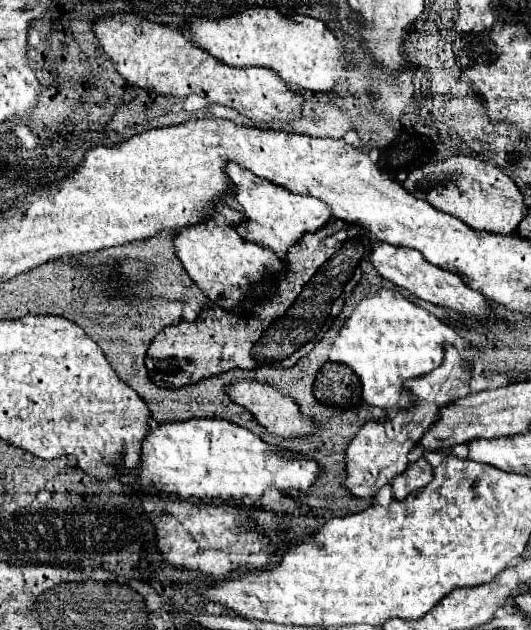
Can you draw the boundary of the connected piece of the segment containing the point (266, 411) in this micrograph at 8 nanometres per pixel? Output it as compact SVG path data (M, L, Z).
M241 380L241 382L235 382L233 386L227 388L229 390L229 396L233 402L241 404L243 408L247 408L261 426L265 426L269 432L273 434L279 434L283 438L293 438L293 436L303 436L303 434L311 434L315 430L315 424L309 416L303 416L295 404L295 400L287 394L281 394L277 392L275 388L267 386L267 384L261 384L261 382L249 382L249 380Z

